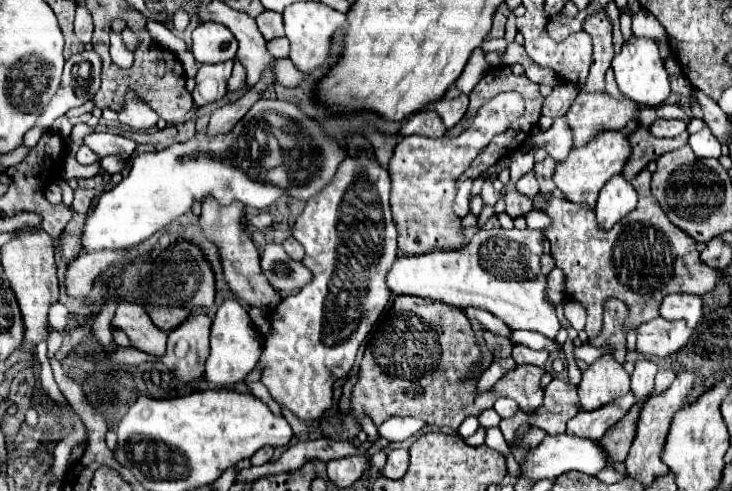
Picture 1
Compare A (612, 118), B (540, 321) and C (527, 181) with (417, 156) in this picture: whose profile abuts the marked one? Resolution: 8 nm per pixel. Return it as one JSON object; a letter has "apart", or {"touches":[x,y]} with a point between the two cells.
{"A":"apart","B":{"touches":[436,249]},"C":"apart"}

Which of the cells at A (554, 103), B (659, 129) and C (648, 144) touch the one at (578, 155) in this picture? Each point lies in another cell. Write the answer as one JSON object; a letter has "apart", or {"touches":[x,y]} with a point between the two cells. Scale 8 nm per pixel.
{"A":"apart","B":"apart","C":{"touches":[629,155]}}

